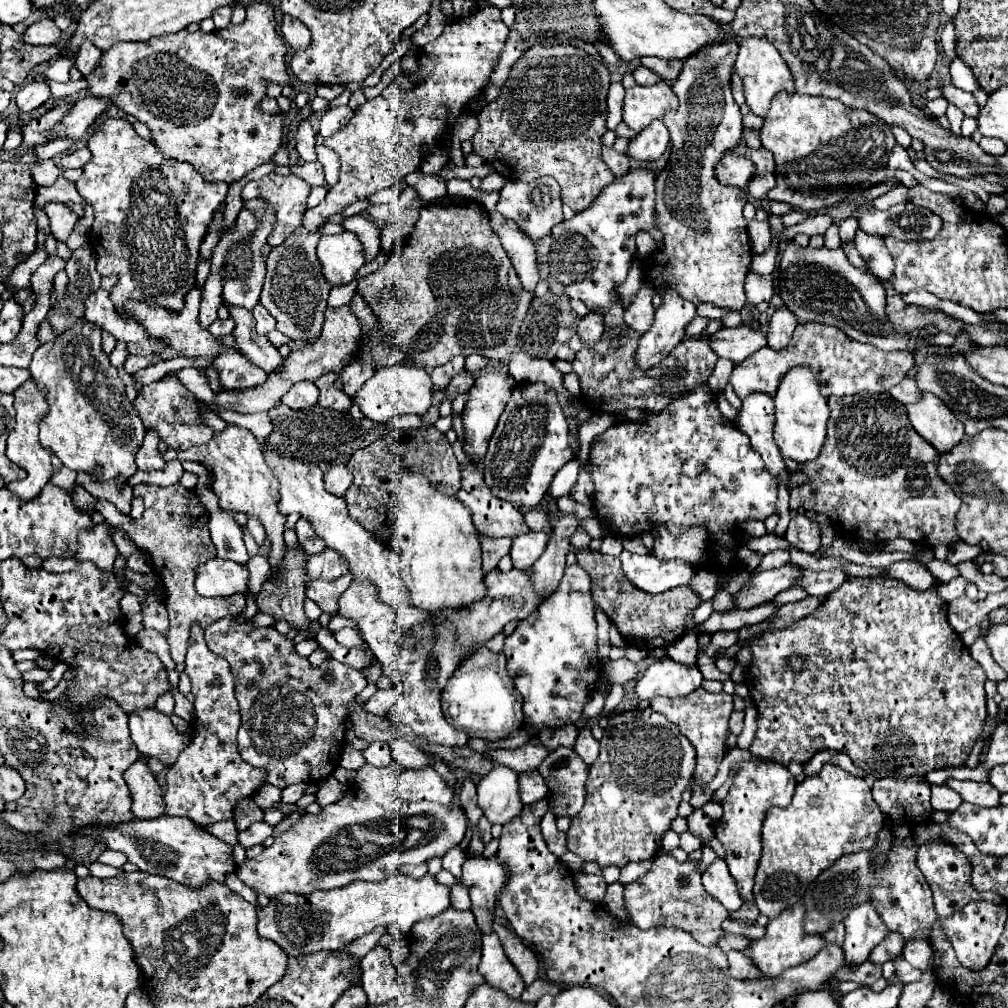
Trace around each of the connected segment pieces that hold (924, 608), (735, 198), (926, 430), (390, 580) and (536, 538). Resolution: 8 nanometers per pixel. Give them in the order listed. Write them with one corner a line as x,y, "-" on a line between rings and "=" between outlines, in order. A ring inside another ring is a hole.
846,578
846,582
840,588
836,588
816,608
816,612
812,616
806,616
804,620
800,620
800,624
792,624
792,628
786,628
784,632
766,632
760,640
756,640
756,644
750,646
750,650
754,652
754,662
744,674
744,684
748,686
750,696
754,700
758,716
760,716
756,738
750,746
750,752
758,758
774,760
774,762
780,762
782,766
788,766
790,762
806,764
820,750
836,750
836,752
848,754
856,766
860,766
866,772
876,774
878,778
884,778
884,776
900,776
900,778
924,776
926,772
930,772
934,768
966,764
966,758
970,756
970,752
982,732
984,720
988,716
986,714
986,694
984,694
986,674
980,668
980,664
976,660
972,660
972,656
970,656
968,648
964,646
964,642
960,640
960,636
948,624
948,604
938,594
938,584
940,582
934,582
934,586
928,588
928,592
914,592
906,584
900,584
900,580
-
796,654
802,654
806,658
804,670
800,670
800,672
787,666
787,659
=
720,22
720,28
728,32
728,38
710,42
688,56
682,72
672,82
678,108
664,114
672,150
668,166
656,178
656,226
664,234
664,248
642,262
642,270
654,288
676,280
676,292
696,306
712,302
738,310
746,304
744,278
750,272
752,254
742,216
748,192
744,188
722,186
712,174
720,152
736,146
742,136
742,116
730,88
738,54
736,32
724,22
=
922,392
920,400
906,406
914,430
938,452
948,452
964,438
964,426
950,408
932,392
=
264,446
264,456
266,456
266,464
274,472
274,476
280,480
278,510
282,514
296,512
302,518
312,520
316,534
326,542
326,546
334,548
348,560
350,572
356,576
356,580
370,580
378,588
380,600
384,600
396,610
396,624
400,626
400,630
410,630
412,626
426,622
428,612
422,612
420,608
416,608
408,598
410,592
400,576
400,556
394,550
390,552
388,548
384,548
384,544
376,542
376,538
366,528
362,528
356,520
352,520
352,516
348,514
346,502
340,496
324,492
322,470
316,464
304,464
292,458
282,458
266,450
266,446
-
402,596
406,596
406,602
402,600
=
528,532
522,536
516,536
512,542
512,562
516,570
526,570
530,568
546,550
548,544
548,534
546,532

